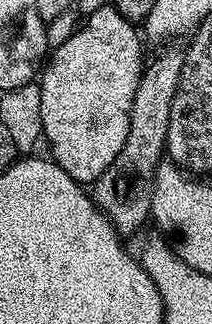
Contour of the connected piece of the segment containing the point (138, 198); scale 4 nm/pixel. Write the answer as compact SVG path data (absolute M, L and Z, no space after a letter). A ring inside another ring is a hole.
M162 52L147 63L136 86L136 98L132 102L132 118L128 126L128 139L116 154L116 162L104 170L104 174L92 185L94 203L114 223L119 236L129 238L150 215L150 189L154 187L154 174L163 163L168 138L168 122L172 114L172 98L180 82L183 53Z

